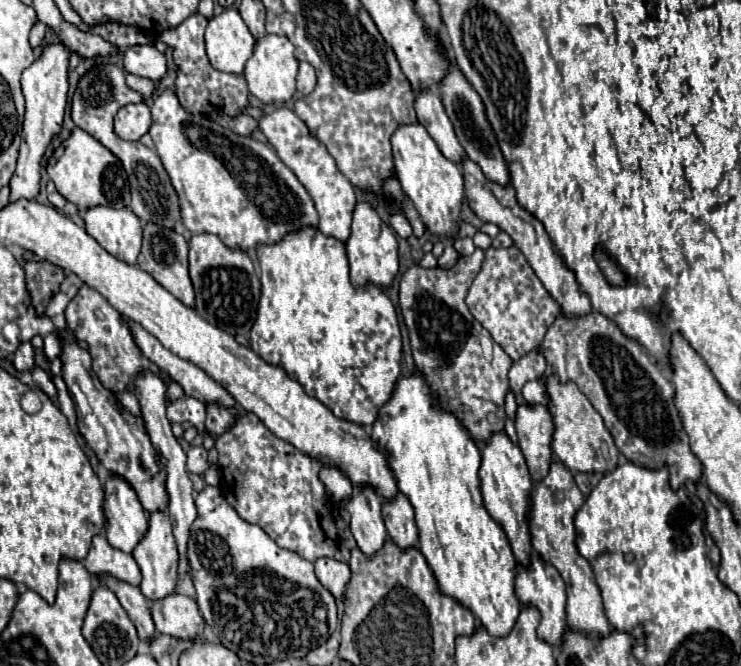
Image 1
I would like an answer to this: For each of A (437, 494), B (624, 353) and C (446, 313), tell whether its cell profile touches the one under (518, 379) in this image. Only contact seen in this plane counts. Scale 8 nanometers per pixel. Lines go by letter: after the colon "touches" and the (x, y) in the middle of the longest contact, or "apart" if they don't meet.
A: apart
B: touches (544, 359)
C: touches (508, 376)

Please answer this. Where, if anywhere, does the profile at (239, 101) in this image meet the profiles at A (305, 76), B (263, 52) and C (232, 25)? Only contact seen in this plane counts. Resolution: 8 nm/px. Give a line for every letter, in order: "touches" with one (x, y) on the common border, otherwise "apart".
A: apart
B: touches (246, 84)
C: touches (208, 56)

